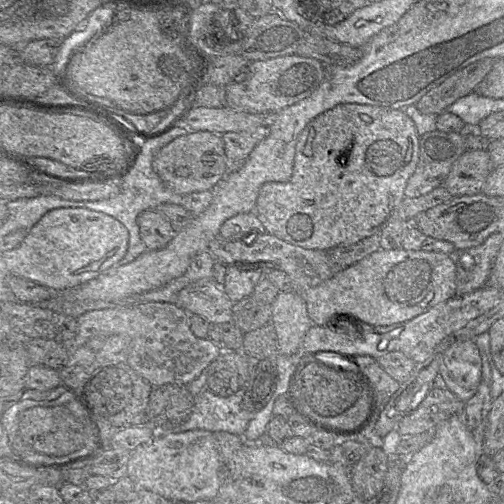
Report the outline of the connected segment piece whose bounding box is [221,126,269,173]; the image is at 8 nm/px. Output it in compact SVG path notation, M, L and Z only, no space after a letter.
M258 126L255 129L222 134L226 157L226 173L238 170L254 147L268 134L268 126Z

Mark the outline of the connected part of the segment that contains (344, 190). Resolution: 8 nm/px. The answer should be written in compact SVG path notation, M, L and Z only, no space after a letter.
M356 103L339 104L314 118L300 133L295 147L291 178L284 183L267 182L263 184L256 199L254 212L265 232L294 246L310 250L331 250L340 245L355 244L380 232L388 221L395 218L396 210L405 198L404 191L407 181L414 173L419 161L419 138L414 122L403 110Z

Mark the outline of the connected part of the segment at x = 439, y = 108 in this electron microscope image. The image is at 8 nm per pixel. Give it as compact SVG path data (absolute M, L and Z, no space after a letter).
M484 58L466 66L425 94L415 104L417 109L423 114L439 115L445 112L459 98L474 92L494 63L495 59Z

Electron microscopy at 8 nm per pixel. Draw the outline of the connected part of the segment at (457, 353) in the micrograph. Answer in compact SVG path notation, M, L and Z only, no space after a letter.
M473 339L454 342L445 350L439 374L450 390L462 402L473 397L481 378L481 355Z

